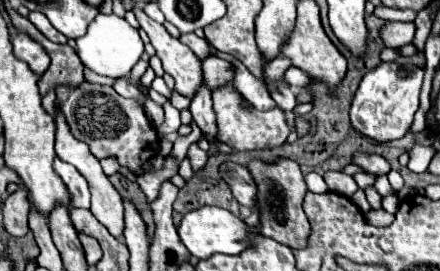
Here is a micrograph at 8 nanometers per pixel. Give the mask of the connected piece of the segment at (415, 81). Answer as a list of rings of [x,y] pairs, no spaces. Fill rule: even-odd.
[[[382,62],[378,68],[370,70],[362,78],[350,106],[352,128],[378,144],[404,138],[420,106],[422,78],[424,78],[424,70],[420,70],[418,66],[398,66],[394,62]]]

